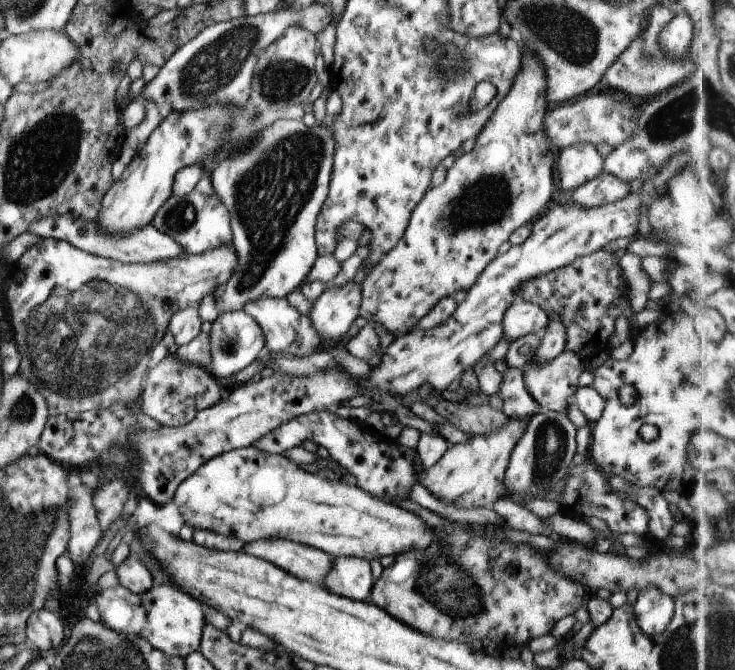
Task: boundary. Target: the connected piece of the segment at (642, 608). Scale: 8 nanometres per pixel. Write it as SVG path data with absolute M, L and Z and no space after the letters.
M646 589L638 595L633 611L642 632L652 636L666 630L675 613L673 599L658 589Z

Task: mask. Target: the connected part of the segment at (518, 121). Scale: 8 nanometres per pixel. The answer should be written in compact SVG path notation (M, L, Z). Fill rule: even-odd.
M528 49L523 56L524 62L521 62L521 69L518 71L513 85L510 87L509 93L502 99L502 102L496 107L494 114L490 117L490 120L484 125L484 128L480 131L478 136L475 136L474 147L470 152L462 154L462 156L455 158L452 167L447 170L447 175L443 184L438 187L428 189L424 198L418 203L418 206L413 210L411 214L409 224L406 227L404 236L400 239L400 242L387 252L382 260L373 266L368 276L361 284L361 307L360 314L364 317L368 323L380 324L386 328L386 332L389 332L396 338L407 335L411 330L416 328L421 319L423 319L433 306L437 304L447 296L452 296L454 292L458 290L468 291L471 286L476 282L476 279L482 271L488 266L495 258L500 254L500 245L509 240L509 236L514 232L514 229L524 225L530 225L535 221L544 208L552 204L551 196L552 189L554 188L554 182L552 182L552 164L554 164L554 154L550 150L550 141L547 137L544 117L550 104L547 100L547 70L545 66L539 61L539 58L535 55L533 50Z

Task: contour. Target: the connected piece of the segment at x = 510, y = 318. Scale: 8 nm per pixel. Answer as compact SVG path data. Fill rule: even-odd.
M516 297L505 312L503 335L509 344L526 335L540 334L549 324L549 316L537 304Z

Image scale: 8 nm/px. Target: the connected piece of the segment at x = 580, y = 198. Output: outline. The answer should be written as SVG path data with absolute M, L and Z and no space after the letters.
M604 170L568 195L569 200L576 201L583 207L599 207L624 198L629 193L629 187L629 183Z

